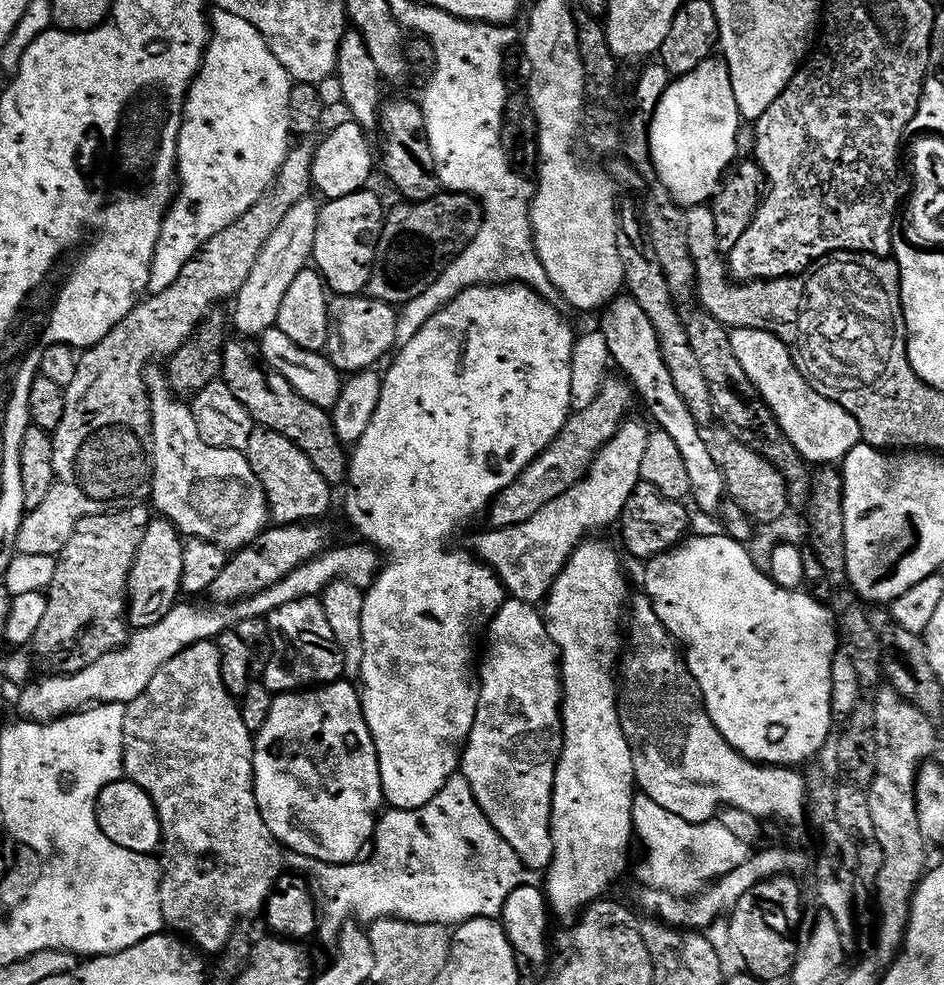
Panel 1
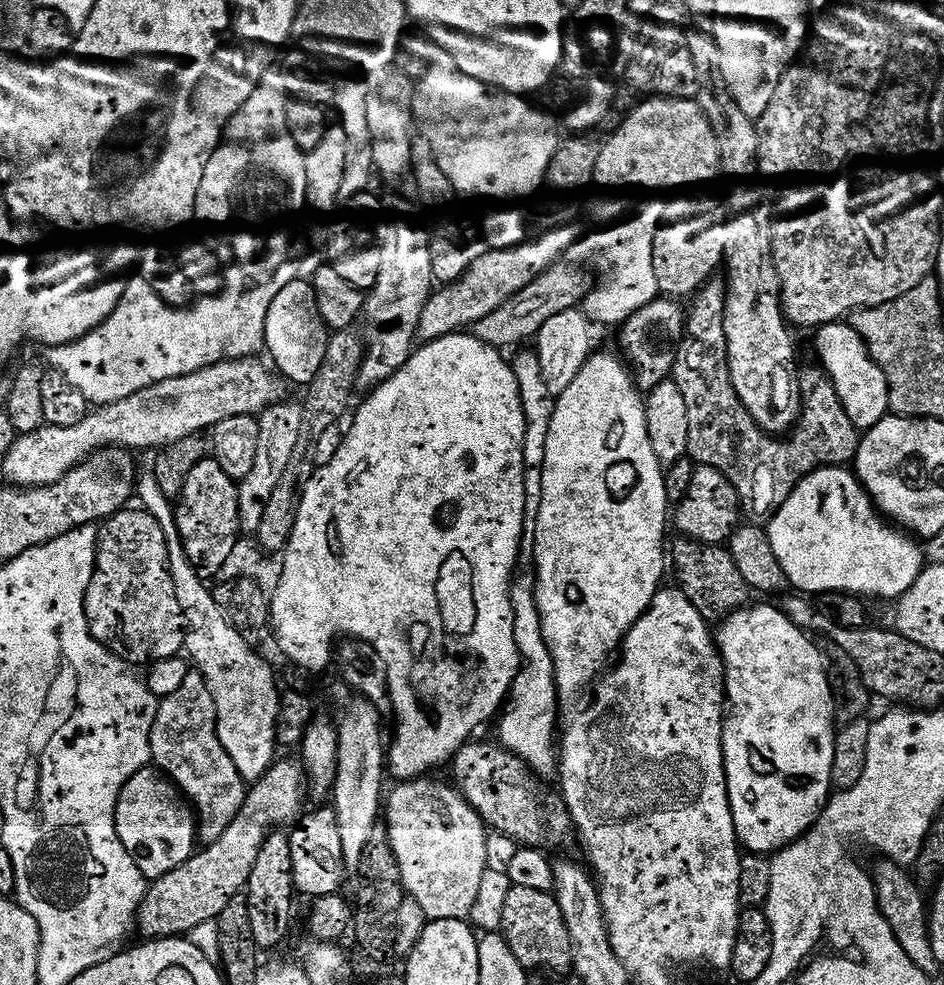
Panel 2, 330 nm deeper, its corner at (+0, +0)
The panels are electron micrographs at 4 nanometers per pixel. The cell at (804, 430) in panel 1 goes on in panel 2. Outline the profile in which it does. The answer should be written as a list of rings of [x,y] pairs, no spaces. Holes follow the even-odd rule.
[[[849,323],[823,324],[815,333],[819,367],[828,373],[850,422],[867,430],[889,415],[886,374],[870,358],[867,346]]]

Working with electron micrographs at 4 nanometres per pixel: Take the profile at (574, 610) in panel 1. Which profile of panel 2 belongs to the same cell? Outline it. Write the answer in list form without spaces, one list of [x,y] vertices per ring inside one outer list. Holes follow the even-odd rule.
[[[599,352],[588,357],[578,378],[570,382],[570,386],[561,396],[555,397],[556,409],[548,420],[548,437],[544,440],[544,465],[540,468],[540,513],[536,516],[536,568],[534,567],[536,601],[542,618],[542,634],[554,662],[556,690],[565,705],[578,703],[584,695],[587,697],[593,685],[605,675],[606,669],[621,651],[626,634],[636,625],[638,618],[642,618],[642,614],[646,614],[646,610],[651,608],[657,592],[661,591],[660,579],[664,576],[664,564],[666,568],[664,527],[667,524],[669,527],[670,524],[670,497],[664,485],[665,469],[658,462],[658,458],[654,458],[654,446],[650,446],[650,434],[644,413],[646,400],[641,389],[636,387],[627,363],[612,352]]]

